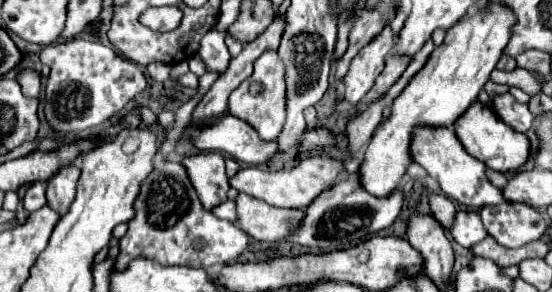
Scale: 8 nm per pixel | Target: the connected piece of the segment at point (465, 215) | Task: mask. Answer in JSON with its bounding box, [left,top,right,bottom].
[450,210,488,248]

